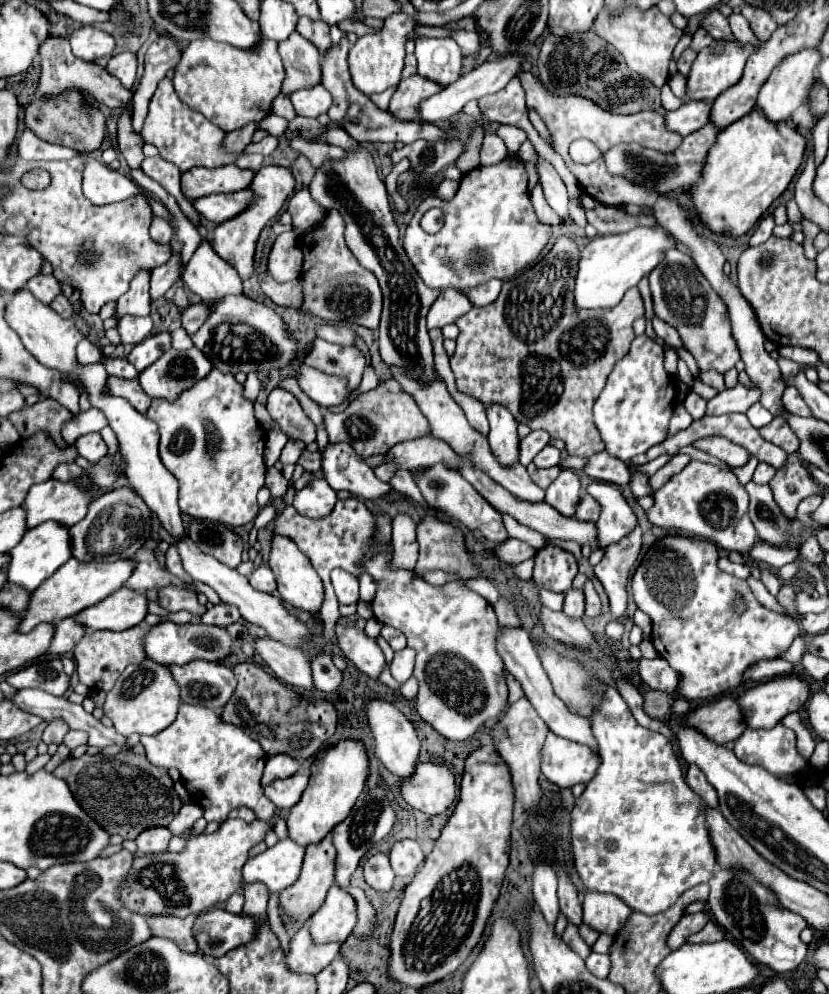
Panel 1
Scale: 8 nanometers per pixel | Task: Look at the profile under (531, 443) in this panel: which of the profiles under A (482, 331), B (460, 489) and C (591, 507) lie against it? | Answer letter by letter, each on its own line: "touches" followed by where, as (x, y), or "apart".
A: touches (543, 430)
B: apart
C: apart

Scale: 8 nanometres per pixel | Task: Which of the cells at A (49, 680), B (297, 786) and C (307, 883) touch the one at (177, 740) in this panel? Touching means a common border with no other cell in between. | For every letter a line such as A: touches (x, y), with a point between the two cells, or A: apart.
A: apart
B: touches (268, 798)
C: apart

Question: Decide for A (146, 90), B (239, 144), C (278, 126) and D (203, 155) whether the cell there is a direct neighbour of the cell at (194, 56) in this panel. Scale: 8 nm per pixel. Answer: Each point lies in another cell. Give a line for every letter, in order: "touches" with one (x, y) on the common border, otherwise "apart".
A: touches (179, 59)
B: touches (242, 126)
C: touches (264, 116)
D: touches (195, 109)

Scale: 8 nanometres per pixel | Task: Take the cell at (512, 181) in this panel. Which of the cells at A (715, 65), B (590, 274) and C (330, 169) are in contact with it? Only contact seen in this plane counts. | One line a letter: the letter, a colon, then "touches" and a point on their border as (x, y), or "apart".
A: apart
B: apart
C: touches (416, 271)

